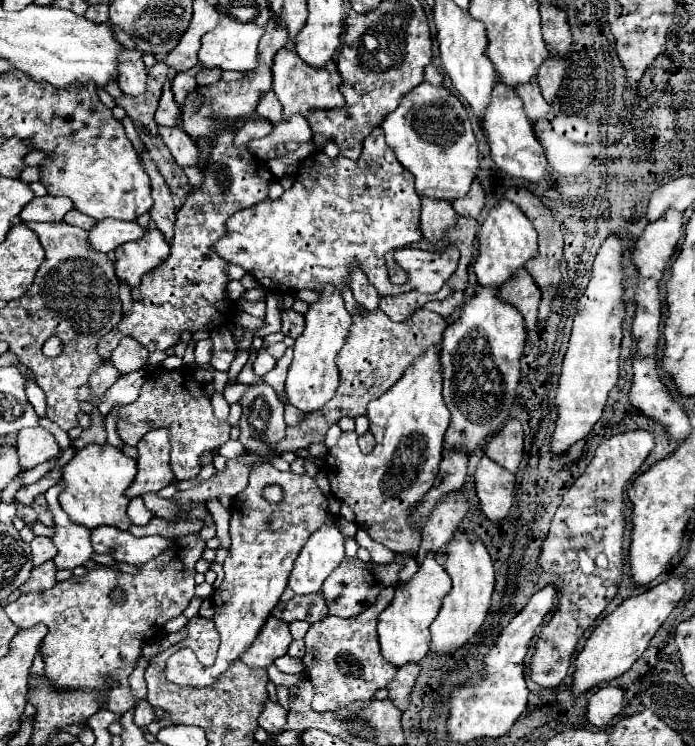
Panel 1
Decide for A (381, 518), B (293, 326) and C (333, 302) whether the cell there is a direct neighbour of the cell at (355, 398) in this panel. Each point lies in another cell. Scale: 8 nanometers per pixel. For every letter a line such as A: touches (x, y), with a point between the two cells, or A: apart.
A: touches (400, 378)
B: apart
C: touches (337, 367)

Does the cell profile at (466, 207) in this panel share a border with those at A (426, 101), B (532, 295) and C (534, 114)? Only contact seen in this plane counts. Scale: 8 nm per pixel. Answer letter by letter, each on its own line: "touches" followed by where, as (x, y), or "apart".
A: touches (467, 194)
B: apart
C: apart

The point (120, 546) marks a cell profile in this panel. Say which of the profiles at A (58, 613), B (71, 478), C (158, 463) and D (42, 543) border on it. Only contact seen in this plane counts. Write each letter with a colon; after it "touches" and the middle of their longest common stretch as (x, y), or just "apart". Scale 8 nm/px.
A: touches (158, 555)
B: touches (110, 526)
C: apart
D: apart

